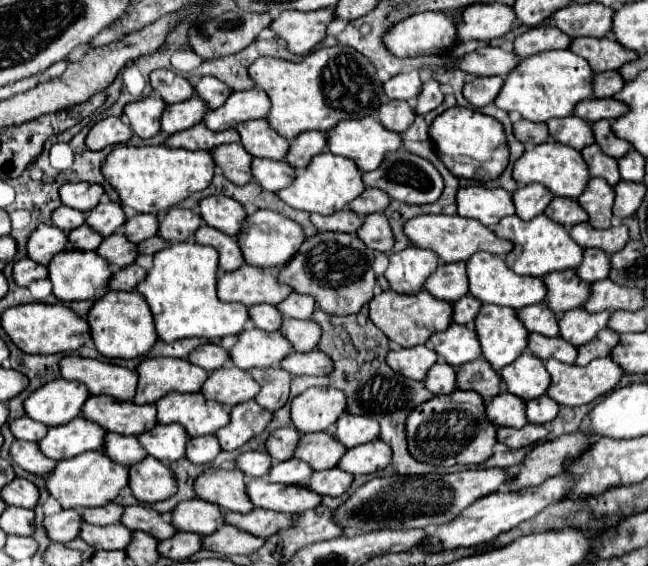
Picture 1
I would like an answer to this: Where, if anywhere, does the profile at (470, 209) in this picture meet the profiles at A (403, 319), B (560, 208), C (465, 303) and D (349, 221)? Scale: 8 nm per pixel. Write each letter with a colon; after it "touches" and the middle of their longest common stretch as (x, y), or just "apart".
A: apart
B: apart
C: apart
D: apart

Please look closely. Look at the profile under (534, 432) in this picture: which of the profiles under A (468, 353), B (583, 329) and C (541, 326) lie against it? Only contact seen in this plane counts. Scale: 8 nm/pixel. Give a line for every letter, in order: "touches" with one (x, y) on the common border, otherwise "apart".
A: apart
B: apart
C: apart

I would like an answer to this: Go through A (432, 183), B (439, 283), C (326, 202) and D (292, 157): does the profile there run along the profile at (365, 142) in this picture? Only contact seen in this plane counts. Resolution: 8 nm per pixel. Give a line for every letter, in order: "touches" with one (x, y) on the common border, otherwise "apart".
A: touches (383, 160)
B: apart
C: touches (348, 158)
D: touches (327, 140)

